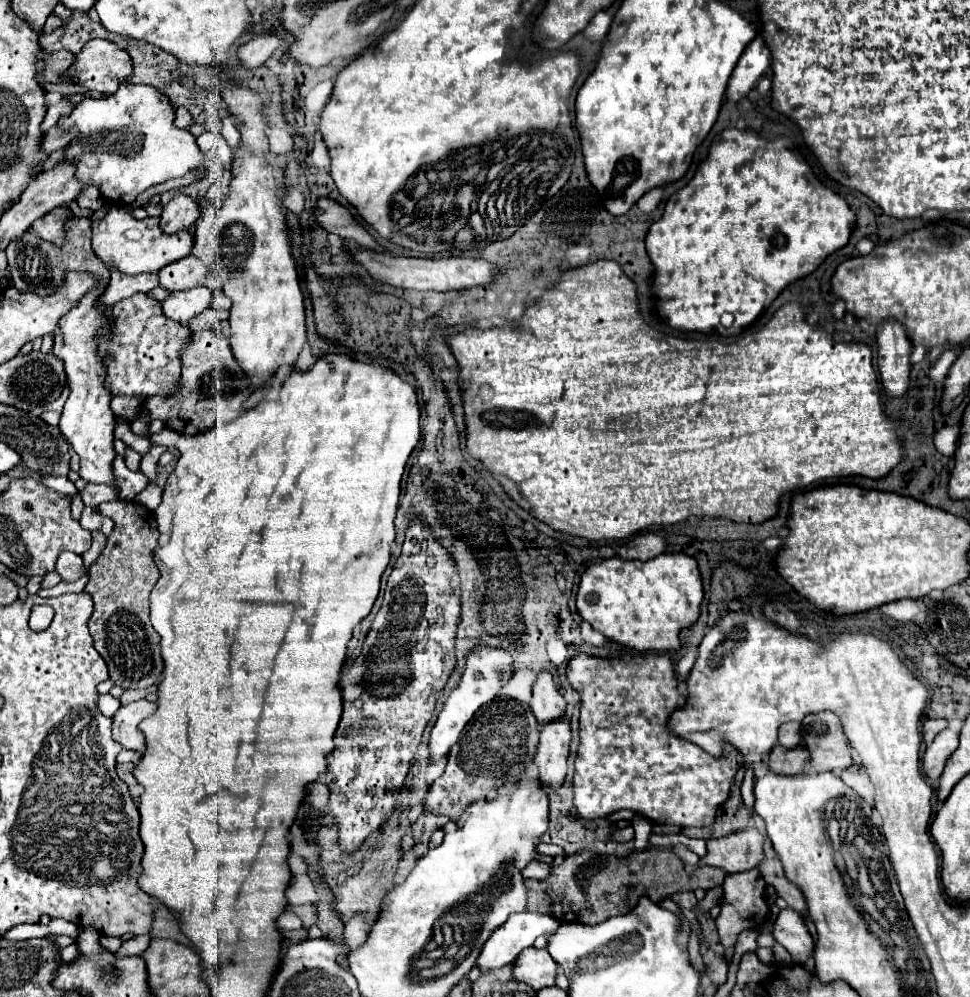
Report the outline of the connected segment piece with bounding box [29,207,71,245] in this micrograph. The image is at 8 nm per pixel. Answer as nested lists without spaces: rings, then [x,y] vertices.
[[[57,207],[55,211],[49,211],[39,221],[35,221],[29,231],[35,231],[39,237],[47,241],[55,241],[59,245],[63,243],[63,223],[67,217],[71,217],[71,213],[63,207]]]

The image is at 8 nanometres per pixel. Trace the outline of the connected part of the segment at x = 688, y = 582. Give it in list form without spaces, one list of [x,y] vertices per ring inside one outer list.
[[[661,553],[645,563],[623,561],[619,557],[591,565],[579,583],[577,611],[595,631],[637,651],[677,651],[681,649],[679,633],[697,623],[703,603],[703,581],[697,561],[685,553]]]

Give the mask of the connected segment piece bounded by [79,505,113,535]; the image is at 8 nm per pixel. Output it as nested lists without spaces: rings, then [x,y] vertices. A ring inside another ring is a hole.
[[[83,507],[82,515],[79,520],[81,526],[91,531],[103,531],[105,535],[109,535],[113,531],[113,523],[109,517],[103,517],[101,513],[95,513],[93,507]]]

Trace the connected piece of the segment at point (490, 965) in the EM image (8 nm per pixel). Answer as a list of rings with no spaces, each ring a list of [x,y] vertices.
[[[515,913],[507,923],[503,923],[483,945],[477,957],[477,969],[481,973],[505,967],[515,961],[515,955],[525,947],[531,947],[539,935],[551,933],[559,925],[557,919],[539,913]]]

